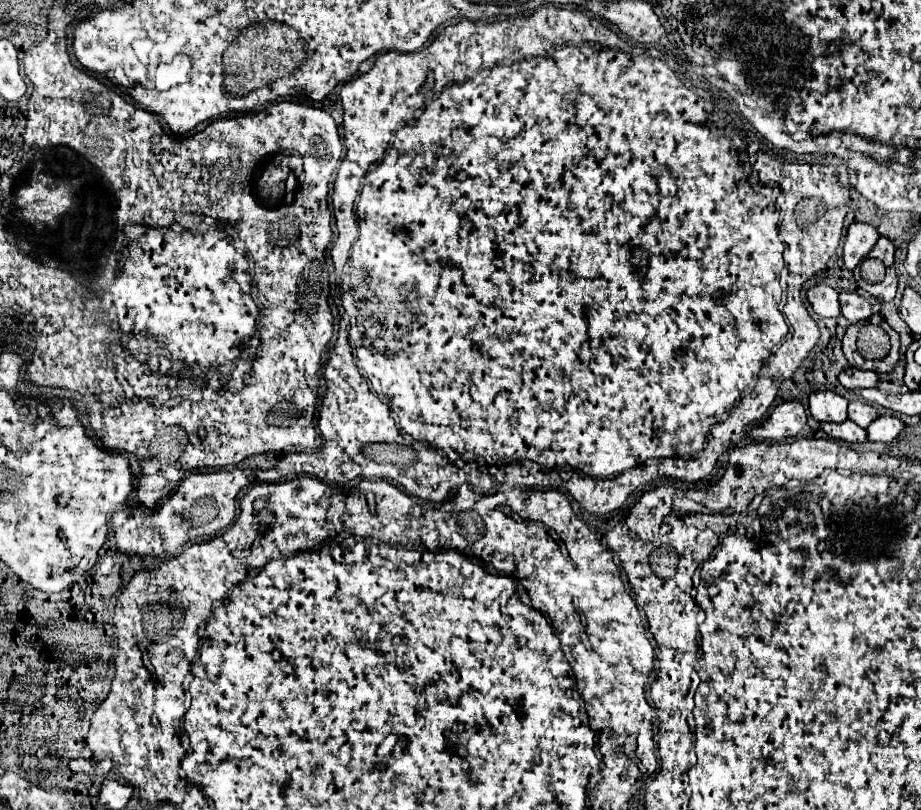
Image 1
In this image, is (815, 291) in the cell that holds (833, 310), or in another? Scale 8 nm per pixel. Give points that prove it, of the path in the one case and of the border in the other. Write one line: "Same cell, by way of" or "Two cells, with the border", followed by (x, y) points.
Same cell, by way of (818, 296)

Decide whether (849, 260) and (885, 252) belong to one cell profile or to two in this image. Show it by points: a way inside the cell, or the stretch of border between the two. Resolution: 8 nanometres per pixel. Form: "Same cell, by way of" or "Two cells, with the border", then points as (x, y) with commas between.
Two cells, with the border (869, 257), (872, 248), (875, 248), (876, 242), (880, 239), (881, 235)

